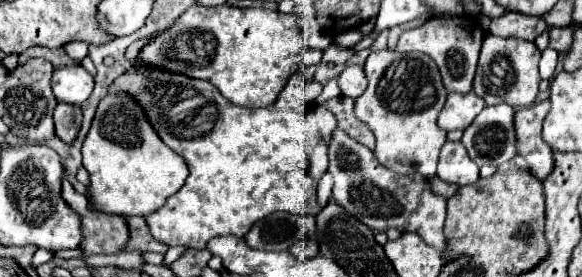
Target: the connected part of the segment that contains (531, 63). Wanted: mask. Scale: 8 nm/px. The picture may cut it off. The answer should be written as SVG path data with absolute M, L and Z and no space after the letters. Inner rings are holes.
M488 35L484 39L484 45L482 45L482 51L480 51L480 61L478 61L478 71L476 71L476 79L474 79L474 93L478 97L482 97L486 101L486 105L496 105L496 103L508 103L512 105L514 109L520 109L520 107L528 107L536 101L538 97L538 83L540 83L540 75L538 75L538 61L540 61L540 51L538 47L532 43L532 41L524 41L524 39L502 39L502 37L494 37L494 35ZM496 55L506 55L512 63L512 69L516 73L516 79L514 83L506 89L506 93L502 97L498 95L492 95L484 83L486 75L484 75L484 67L492 63L492 59Z

